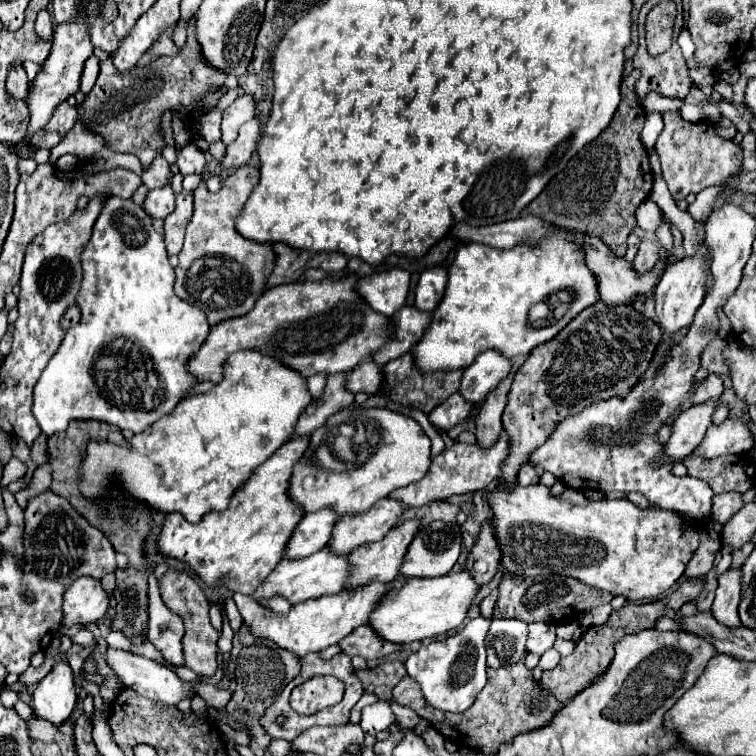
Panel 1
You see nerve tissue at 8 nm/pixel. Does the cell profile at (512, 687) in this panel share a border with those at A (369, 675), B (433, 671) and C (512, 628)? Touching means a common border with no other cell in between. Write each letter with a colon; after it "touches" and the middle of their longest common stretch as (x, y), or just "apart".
A: touches (396, 685)
B: touches (443, 710)
C: touches (505, 666)

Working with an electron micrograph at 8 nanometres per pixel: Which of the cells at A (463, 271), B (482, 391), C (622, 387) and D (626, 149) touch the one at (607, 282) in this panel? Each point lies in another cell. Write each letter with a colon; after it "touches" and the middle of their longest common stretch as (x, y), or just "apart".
A: touches (587, 265)
B: apart
C: touches (614, 307)
D: touches (602, 240)

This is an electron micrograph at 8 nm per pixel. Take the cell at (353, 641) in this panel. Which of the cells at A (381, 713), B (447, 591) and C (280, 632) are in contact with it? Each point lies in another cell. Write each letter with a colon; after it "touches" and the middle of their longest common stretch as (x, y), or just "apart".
A: apart
B: touches (383, 637)
C: touches (351, 632)

